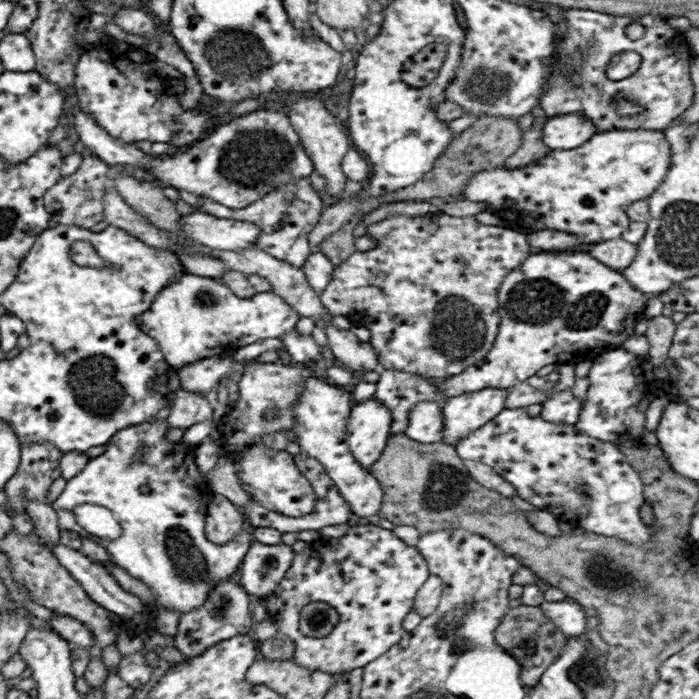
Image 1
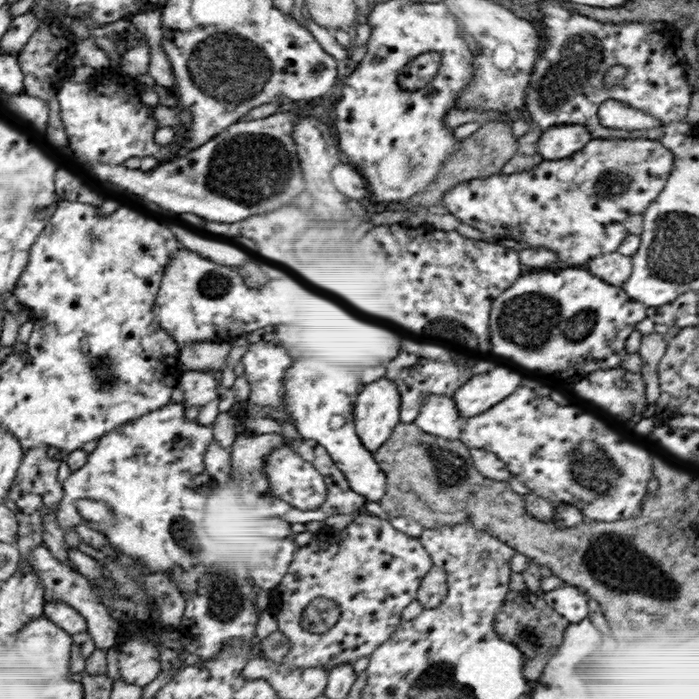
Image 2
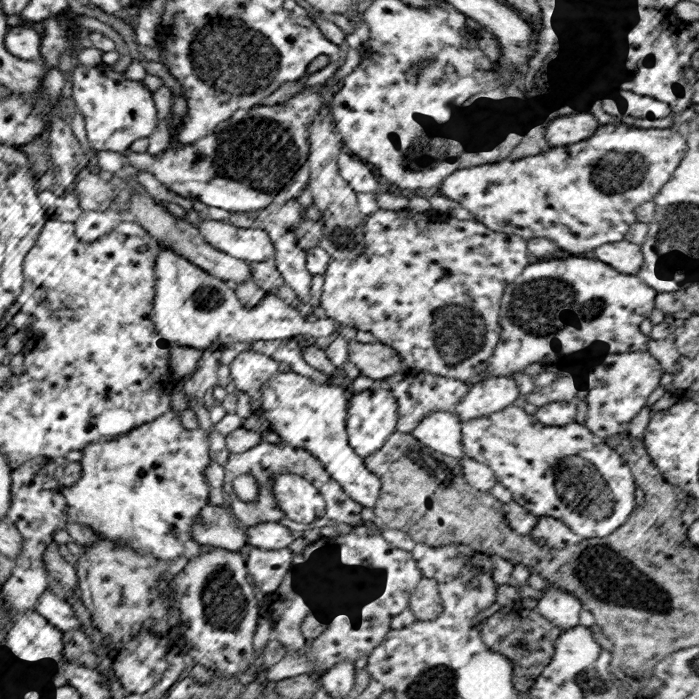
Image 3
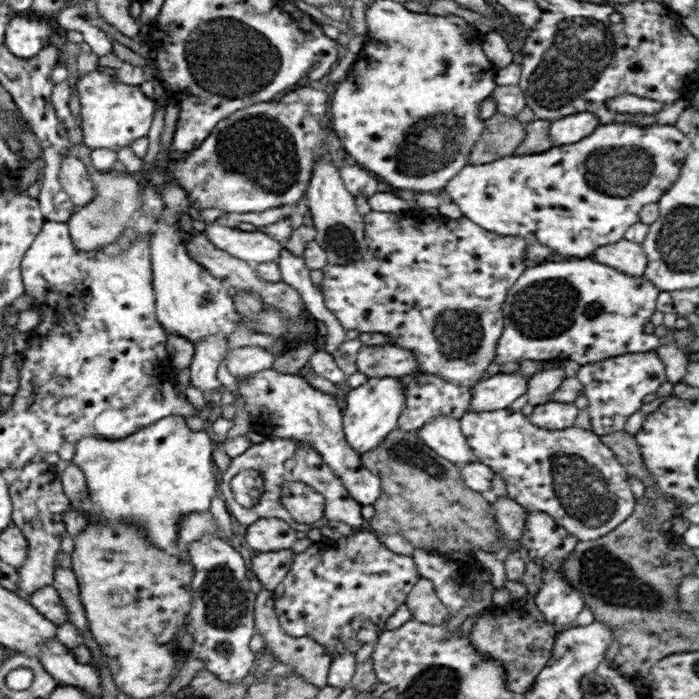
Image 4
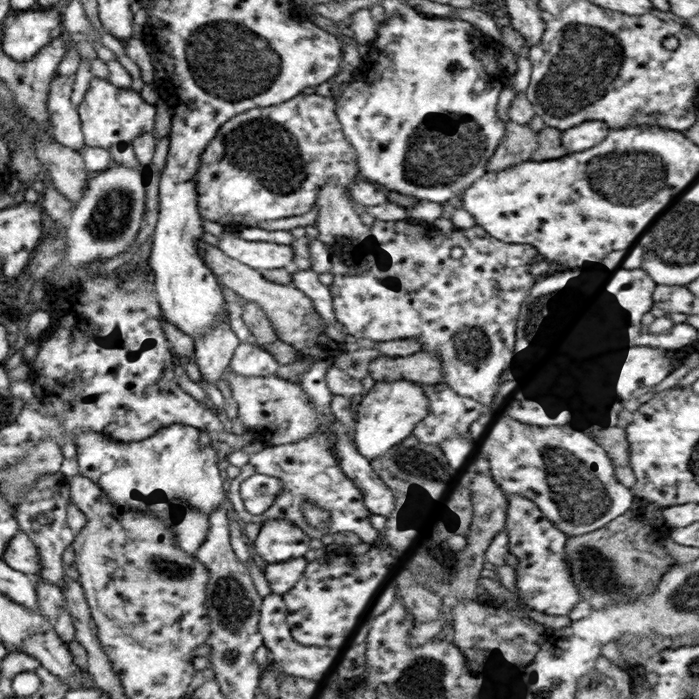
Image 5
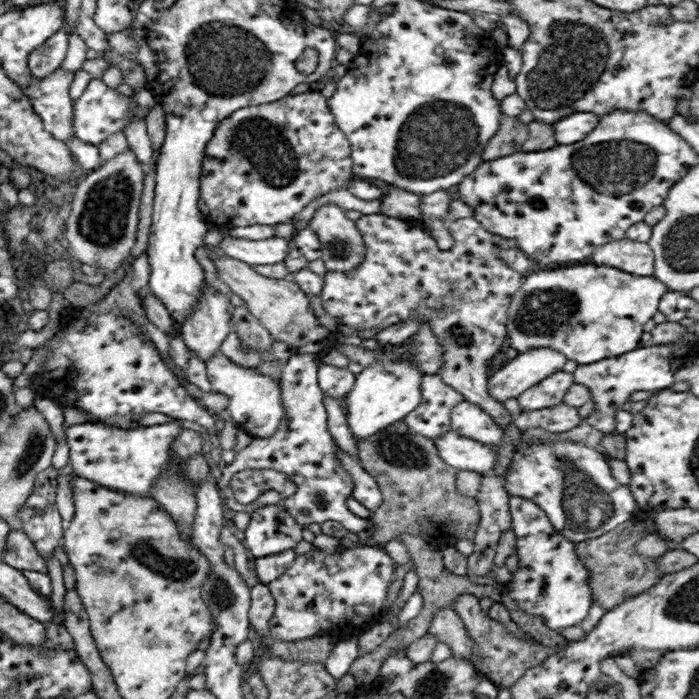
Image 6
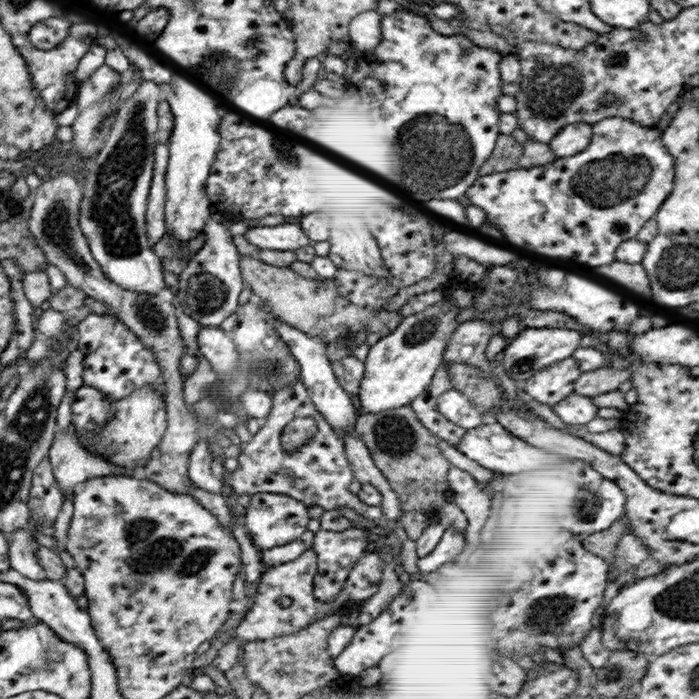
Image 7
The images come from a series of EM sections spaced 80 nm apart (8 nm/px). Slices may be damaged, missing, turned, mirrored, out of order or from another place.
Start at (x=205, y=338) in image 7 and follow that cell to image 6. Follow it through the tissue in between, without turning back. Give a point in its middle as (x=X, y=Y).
(x=255, y=401)

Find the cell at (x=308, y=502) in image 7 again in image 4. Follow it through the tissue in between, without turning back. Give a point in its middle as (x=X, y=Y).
(x=280, y=461)

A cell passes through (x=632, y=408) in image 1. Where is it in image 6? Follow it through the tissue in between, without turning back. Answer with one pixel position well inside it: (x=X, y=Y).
(x=655, y=368)

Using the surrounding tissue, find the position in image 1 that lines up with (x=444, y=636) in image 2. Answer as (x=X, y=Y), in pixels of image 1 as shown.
(x=438, y=646)

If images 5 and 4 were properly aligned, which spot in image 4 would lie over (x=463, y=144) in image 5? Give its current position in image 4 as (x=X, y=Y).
(x=453, y=136)

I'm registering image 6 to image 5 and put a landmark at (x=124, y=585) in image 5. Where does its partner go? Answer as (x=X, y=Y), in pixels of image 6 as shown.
(x=117, y=580)

